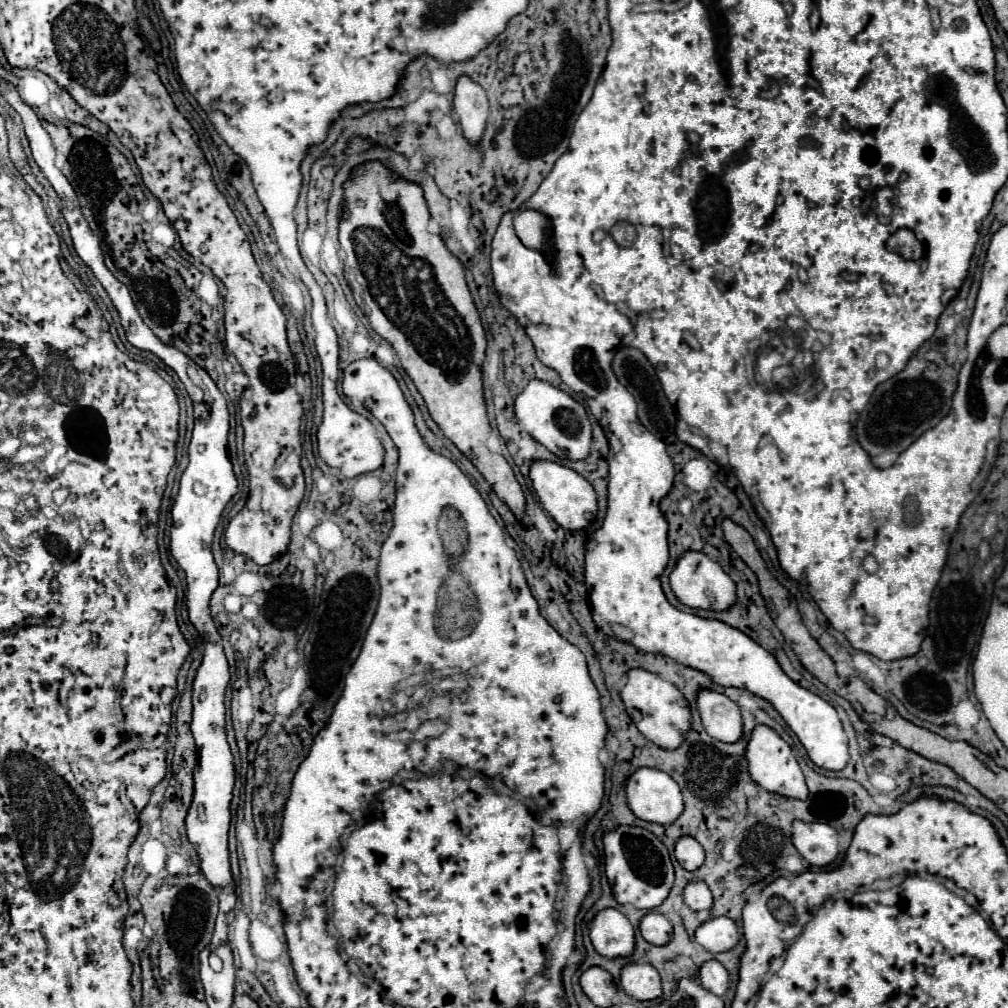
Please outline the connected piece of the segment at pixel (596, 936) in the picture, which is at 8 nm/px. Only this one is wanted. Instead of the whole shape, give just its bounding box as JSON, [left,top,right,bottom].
[588,907,634,957]

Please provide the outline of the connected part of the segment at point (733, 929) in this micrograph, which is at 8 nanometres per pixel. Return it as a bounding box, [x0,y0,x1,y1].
[694,917,738,951]

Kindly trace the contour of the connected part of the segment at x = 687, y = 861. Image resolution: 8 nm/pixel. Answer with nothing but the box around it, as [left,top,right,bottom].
[674,835,704,871]

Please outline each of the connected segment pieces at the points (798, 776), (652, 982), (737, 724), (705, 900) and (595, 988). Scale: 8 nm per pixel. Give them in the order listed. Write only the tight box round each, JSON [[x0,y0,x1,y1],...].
[[746,725,808,799],[620,963,662,1001],[698,689,742,743],[684,879,712,911],[580,967,616,1007]]

